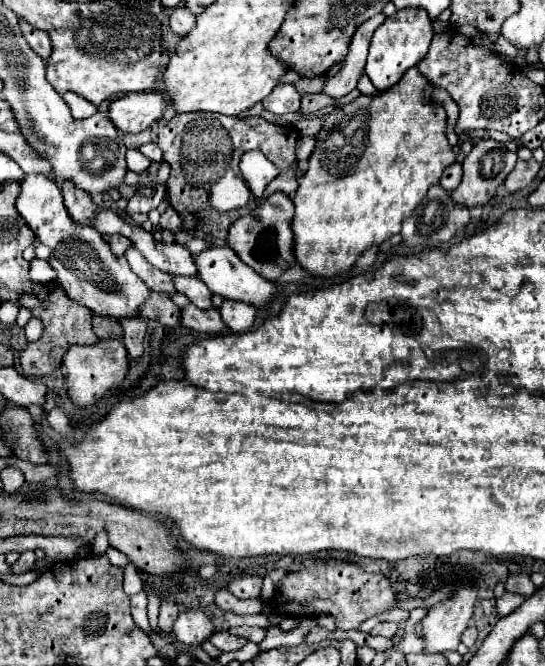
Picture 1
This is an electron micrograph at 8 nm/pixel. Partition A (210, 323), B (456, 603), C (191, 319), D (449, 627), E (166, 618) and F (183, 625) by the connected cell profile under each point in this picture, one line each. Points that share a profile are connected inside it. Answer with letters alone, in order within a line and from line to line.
A C
B D
E
F

